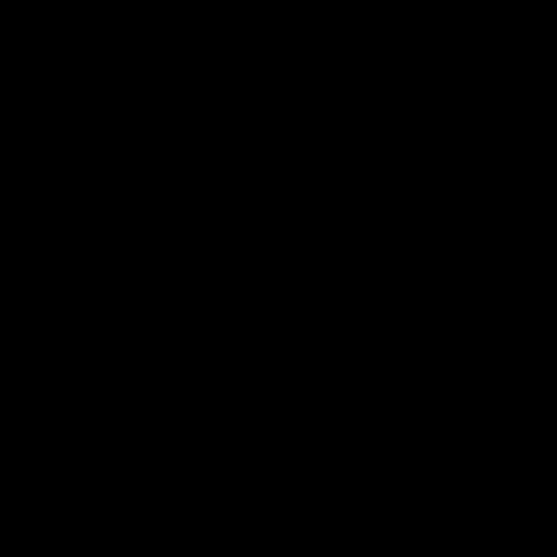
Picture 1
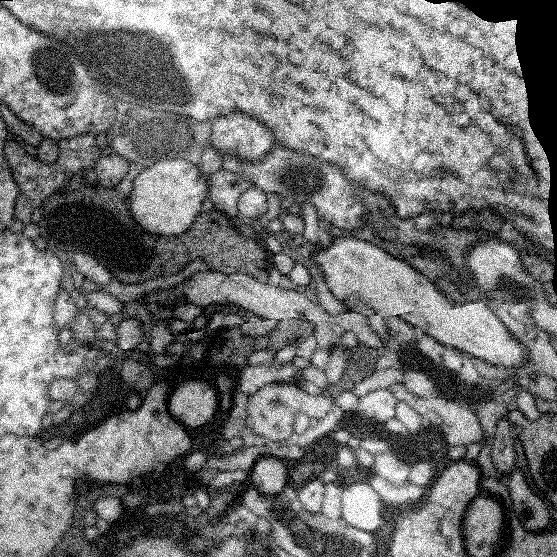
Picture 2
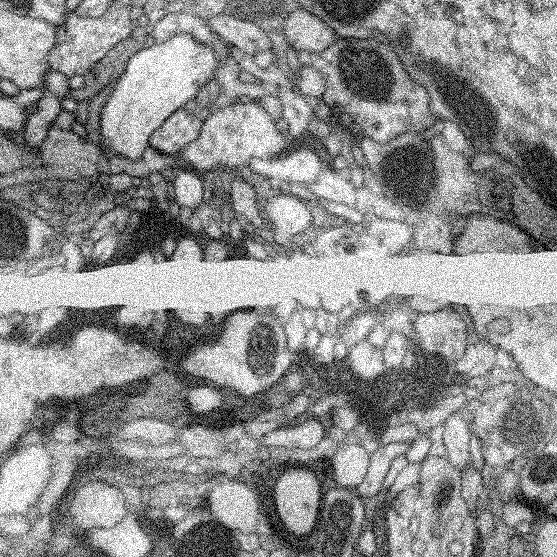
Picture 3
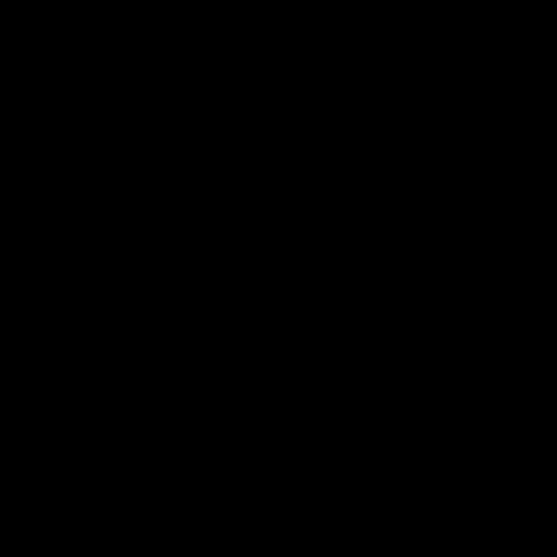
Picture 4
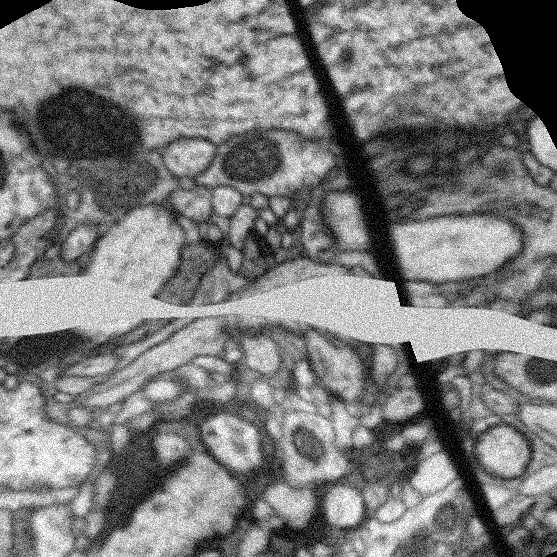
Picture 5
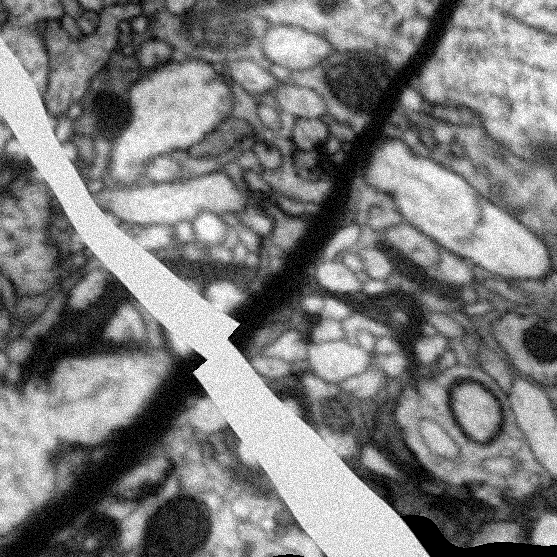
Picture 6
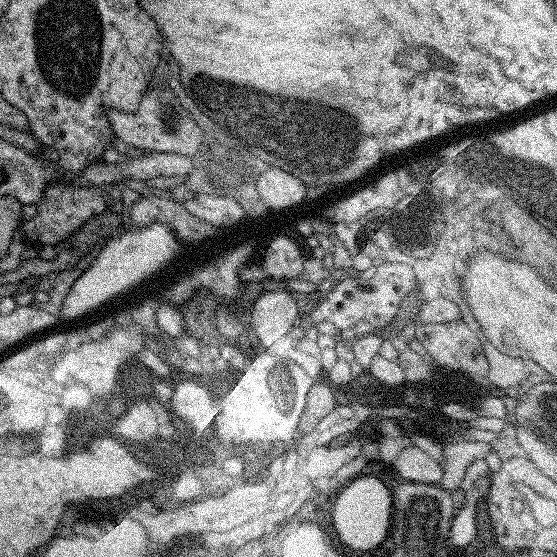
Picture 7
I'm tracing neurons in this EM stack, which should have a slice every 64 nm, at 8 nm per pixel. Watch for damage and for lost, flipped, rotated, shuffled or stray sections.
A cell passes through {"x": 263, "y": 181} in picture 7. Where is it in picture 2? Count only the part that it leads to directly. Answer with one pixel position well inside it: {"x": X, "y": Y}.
{"x": 238, "y": 134}

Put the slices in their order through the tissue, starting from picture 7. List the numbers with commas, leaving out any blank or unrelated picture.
7, 3, 6, 5, 2

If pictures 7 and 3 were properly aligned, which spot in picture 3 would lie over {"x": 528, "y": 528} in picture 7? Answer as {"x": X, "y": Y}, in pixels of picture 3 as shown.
{"x": 421, "y": 542}

